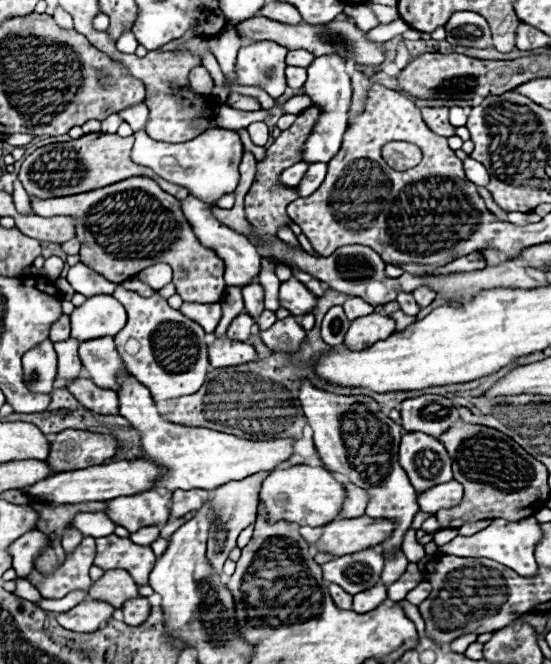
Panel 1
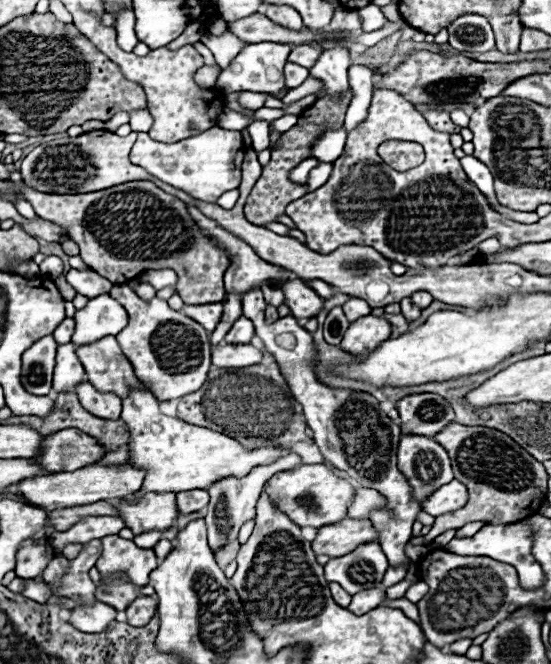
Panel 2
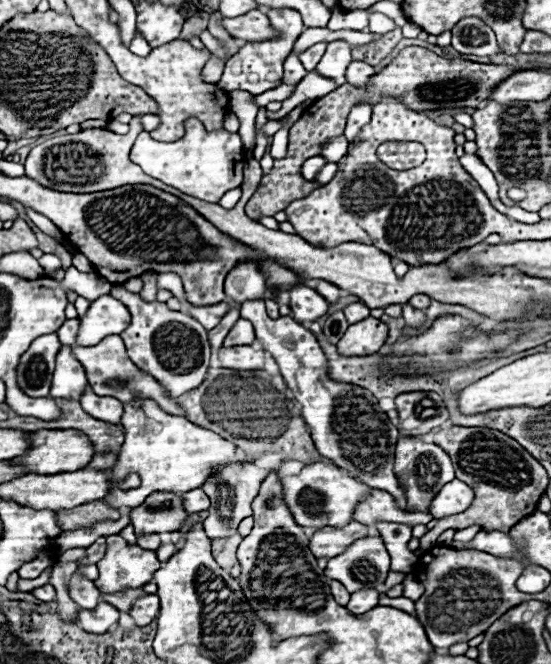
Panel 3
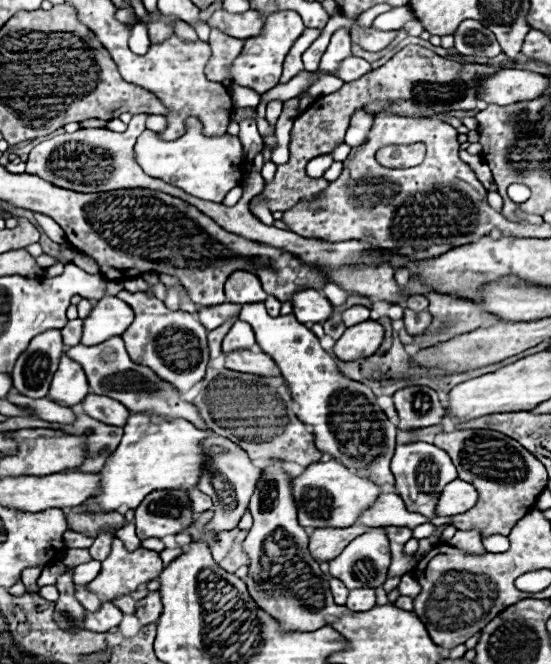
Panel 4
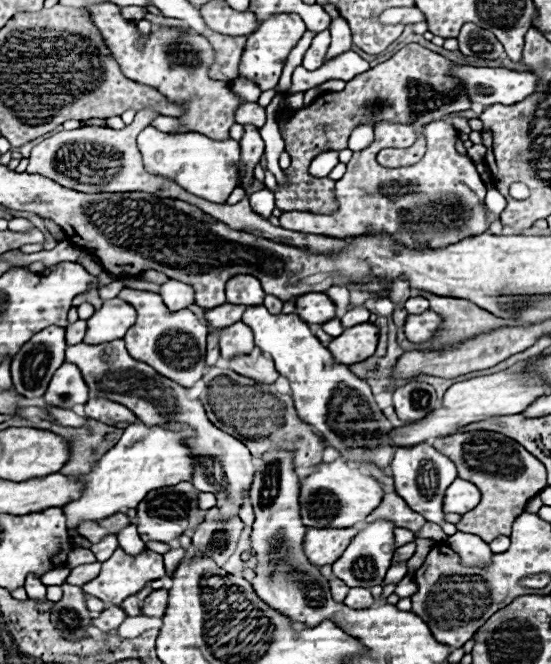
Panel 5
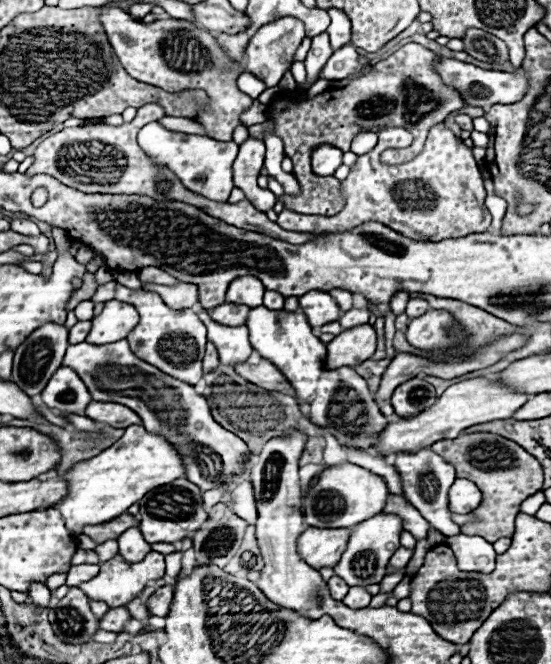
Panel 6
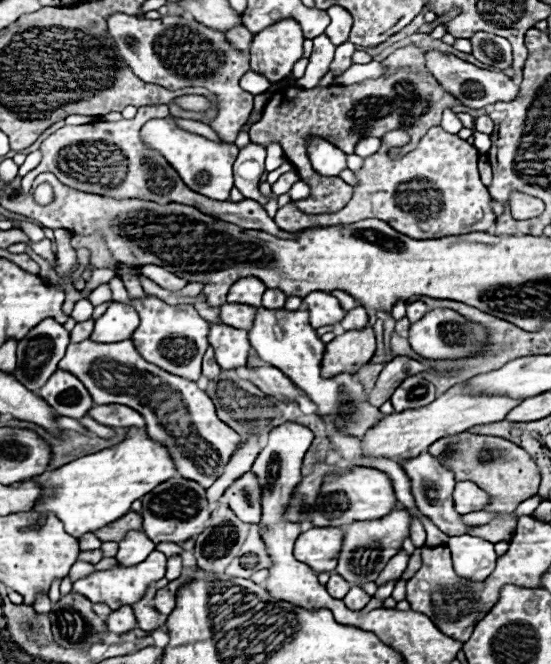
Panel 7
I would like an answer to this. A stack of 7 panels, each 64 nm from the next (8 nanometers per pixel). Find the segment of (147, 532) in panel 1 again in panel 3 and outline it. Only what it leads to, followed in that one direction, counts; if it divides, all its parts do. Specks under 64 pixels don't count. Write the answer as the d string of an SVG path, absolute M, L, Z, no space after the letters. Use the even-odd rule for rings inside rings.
M149 534L137 538L137 545L146 550L158 550L161 545L159 534Z

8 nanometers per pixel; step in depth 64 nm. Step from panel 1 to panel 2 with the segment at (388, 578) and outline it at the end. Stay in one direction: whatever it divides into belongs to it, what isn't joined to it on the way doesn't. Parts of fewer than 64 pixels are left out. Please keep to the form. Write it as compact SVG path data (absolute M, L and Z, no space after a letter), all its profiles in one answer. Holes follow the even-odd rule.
M390 566L388 570L386 570L386 576L384 576L384 580L382 580L382 584L388 588L388 586L394 586L394 582L398 582L398 580L402 580L406 576L406 568L404 566L400 566L400 568L394 568L394 566Z

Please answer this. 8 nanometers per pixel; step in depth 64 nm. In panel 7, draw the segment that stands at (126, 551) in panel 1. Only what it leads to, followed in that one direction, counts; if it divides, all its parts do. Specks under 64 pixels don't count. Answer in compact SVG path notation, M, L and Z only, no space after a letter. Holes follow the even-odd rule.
M152 552L144 562L136 564L136 566L122 566L122 564L116 564L108 570L98 570L94 574L90 574L88 578L82 578L78 582L74 582L74 588L72 592L78 592L82 596L86 596L92 604L96 602L104 602L108 604L112 610L118 610L120 606L126 606L126 604L134 604L138 602L148 584L150 582L156 582L160 578L164 578L164 572L166 572L166 556L162 556L162 552Z

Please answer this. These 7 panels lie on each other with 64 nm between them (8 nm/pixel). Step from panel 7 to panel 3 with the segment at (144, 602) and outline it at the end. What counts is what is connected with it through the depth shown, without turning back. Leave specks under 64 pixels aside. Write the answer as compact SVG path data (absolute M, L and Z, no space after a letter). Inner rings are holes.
M126 590L126 592L114 592L114 596L102 596L104 602L112 604L120 612L130 612L134 600L138 598L138 590Z

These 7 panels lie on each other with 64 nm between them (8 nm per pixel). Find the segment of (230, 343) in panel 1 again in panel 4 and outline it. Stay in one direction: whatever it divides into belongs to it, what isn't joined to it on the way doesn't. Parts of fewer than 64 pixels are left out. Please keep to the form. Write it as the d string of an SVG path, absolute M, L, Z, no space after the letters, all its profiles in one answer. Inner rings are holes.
M234 350L226 354L226 368L246 374L260 374L260 376L274 376L272 374L272 358L264 352L252 352L252 350Z

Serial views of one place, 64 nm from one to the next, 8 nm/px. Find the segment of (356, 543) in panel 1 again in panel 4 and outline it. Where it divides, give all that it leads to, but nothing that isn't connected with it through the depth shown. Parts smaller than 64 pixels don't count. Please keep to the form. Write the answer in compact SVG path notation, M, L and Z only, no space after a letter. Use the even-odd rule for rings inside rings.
M360 522L350 528L318 528L310 534L310 554L318 562L330 562L362 532L368 532L368 528Z

